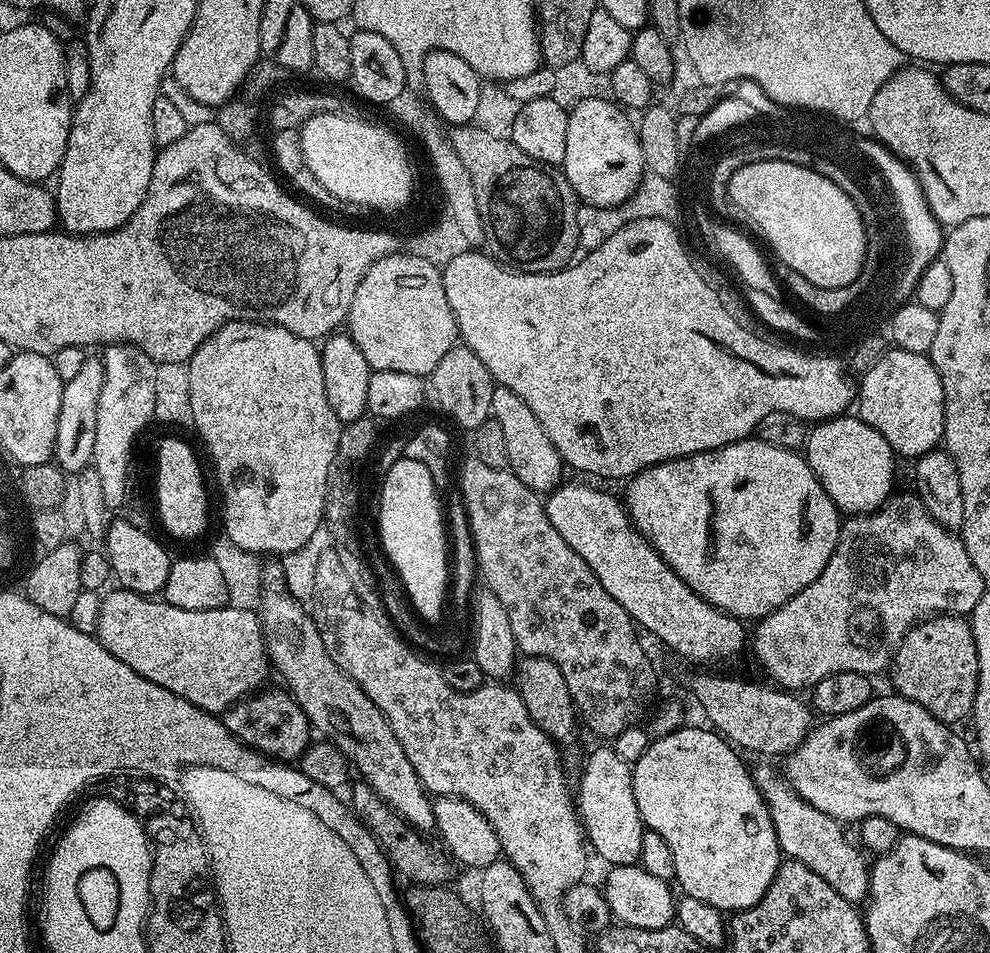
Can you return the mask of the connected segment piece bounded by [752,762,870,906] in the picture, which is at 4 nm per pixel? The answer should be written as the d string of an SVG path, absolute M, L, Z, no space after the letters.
M760 762L752 772L752 781L762 794L768 813L774 822L774 834L778 838L781 853L787 859L802 862L802 866L810 866L818 878L825 880L829 886L834 886L842 898L851 904L860 906L868 899L869 861L865 853L855 843L848 841L844 833L845 825L839 820L830 818L830 814L822 814L822 810L814 810L810 802L806 802L788 785L784 773L775 763Z

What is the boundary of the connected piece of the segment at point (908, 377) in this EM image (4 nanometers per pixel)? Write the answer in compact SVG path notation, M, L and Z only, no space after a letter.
M898 349L884 353L877 364L859 377L858 415L890 442L897 457L919 458L937 451L944 439L944 391L931 355L918 356Z

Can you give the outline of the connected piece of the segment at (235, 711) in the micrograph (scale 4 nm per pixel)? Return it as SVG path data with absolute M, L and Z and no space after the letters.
M277 687L278 689L271 688L245 696L243 700L239 700L231 708L227 708L222 713L224 725L226 730L230 730L230 734L234 734L234 738L238 738L254 751L269 756L271 760L299 761L310 747L308 719L302 706L298 706L296 699L287 691L281 690L279 687Z

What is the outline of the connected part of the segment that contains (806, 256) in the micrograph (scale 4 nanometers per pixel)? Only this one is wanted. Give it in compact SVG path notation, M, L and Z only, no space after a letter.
M786 160L754 161L730 178L726 196L768 239L777 261L824 288L844 287L864 265L866 234L854 202L830 178Z

